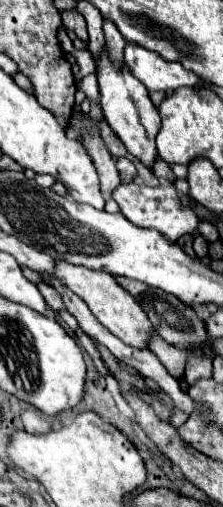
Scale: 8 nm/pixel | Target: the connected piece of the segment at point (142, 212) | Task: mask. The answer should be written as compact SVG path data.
M135 180L135 182L123 182L113 190L113 200L119 204L121 214L133 222L139 228L155 228L161 234L165 234L169 240L179 240L185 234L193 234L199 218L195 216L195 212L191 208L183 208L183 204L179 204L179 192L175 190L173 184L165 186L165 188L149 188L143 182Z

